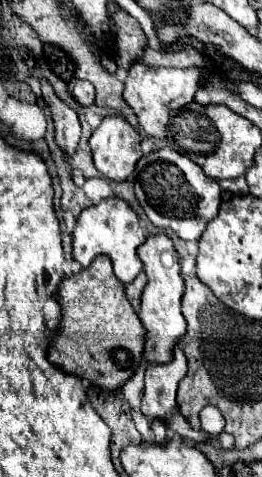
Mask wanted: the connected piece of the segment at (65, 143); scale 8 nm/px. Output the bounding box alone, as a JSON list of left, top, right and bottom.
[42,83,80,157]

